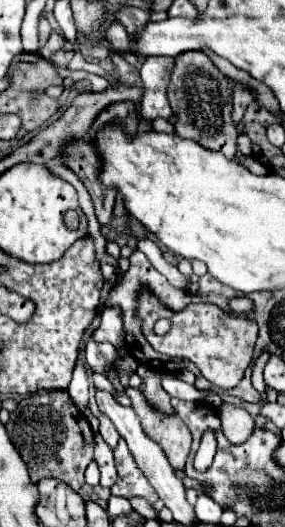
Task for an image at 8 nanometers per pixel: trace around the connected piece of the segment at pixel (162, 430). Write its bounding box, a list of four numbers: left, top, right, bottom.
[126,388,192,470]

